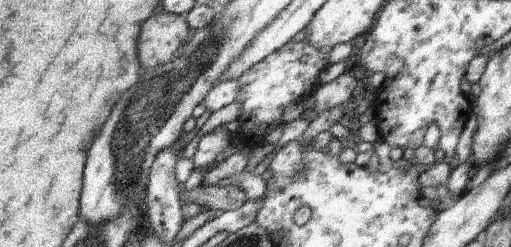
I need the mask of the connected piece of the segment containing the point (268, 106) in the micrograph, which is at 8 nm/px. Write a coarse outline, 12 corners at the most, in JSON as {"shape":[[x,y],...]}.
{"shape":[[290,41],[241,75],[234,139],[252,150],[313,95],[332,49]]}

